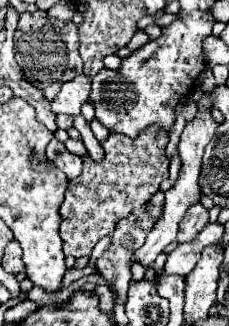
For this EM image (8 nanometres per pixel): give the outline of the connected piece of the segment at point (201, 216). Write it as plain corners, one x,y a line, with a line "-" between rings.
195,203
195,207
185,213
185,219
183,219
181,225
179,225
177,241
183,243
183,241
195,239
201,230
209,223
207,213
208,210
201,205
201,203

